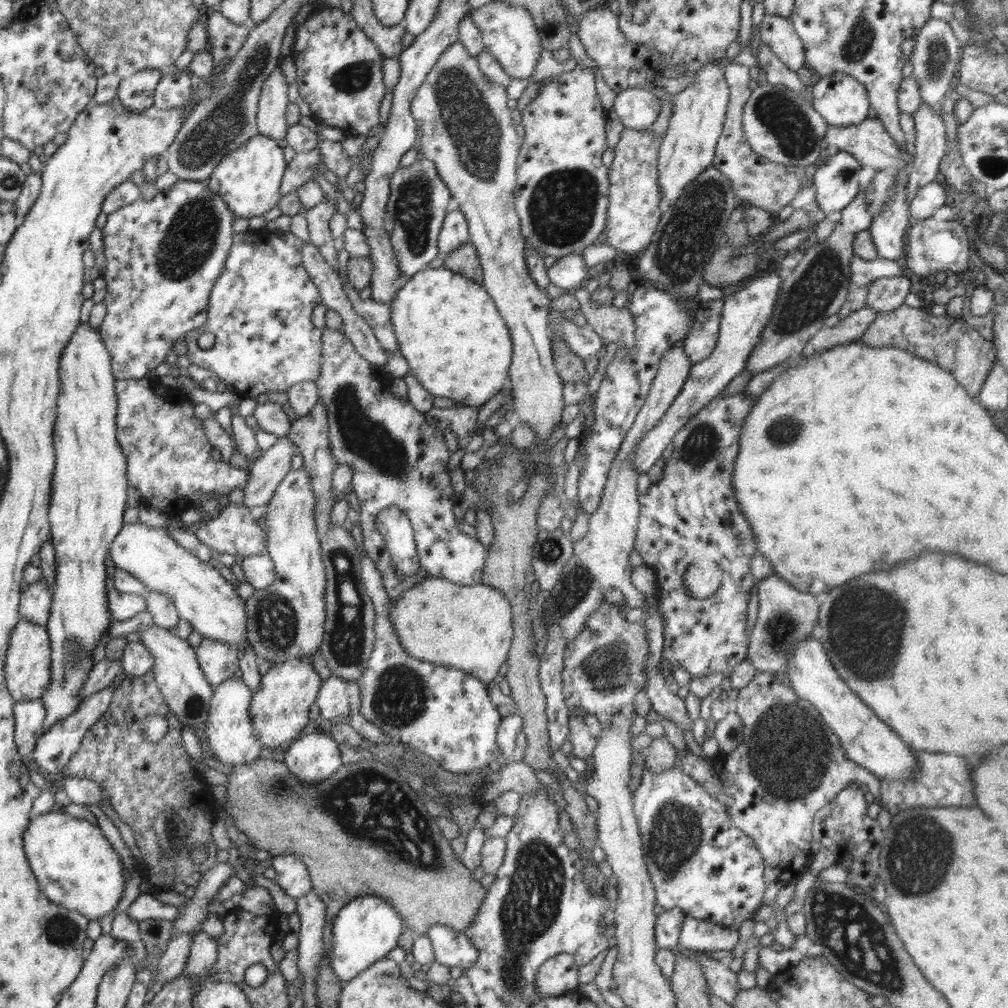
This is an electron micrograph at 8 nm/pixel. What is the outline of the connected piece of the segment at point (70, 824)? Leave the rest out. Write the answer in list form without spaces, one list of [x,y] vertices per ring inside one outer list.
[[[61,810],[30,817],[23,849],[41,893],[50,902],[91,919],[113,912],[124,892],[122,861],[98,825]]]

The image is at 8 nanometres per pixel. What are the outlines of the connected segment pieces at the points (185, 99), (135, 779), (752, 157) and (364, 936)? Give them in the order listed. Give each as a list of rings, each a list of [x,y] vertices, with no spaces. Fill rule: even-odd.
[[[188,73],[164,74],[154,90],[155,109],[184,111],[193,98],[191,80]]]
[[[151,670],[142,676],[126,675],[126,679],[114,691],[106,712],[86,732],[80,748],[61,770],[64,776],[87,778],[101,785],[114,812],[134,831],[134,840],[140,850],[137,871],[144,883],[148,882],[151,874],[167,870],[173,874],[173,885],[184,882],[187,886],[193,886],[218,862],[219,849],[211,835],[211,828],[218,816],[214,811],[218,802],[212,795],[212,786],[190,766],[189,754],[184,749],[180,735],[182,726],[162,697]],[[149,714],[163,716],[167,722],[166,734],[158,742],[150,742],[143,736],[142,723]],[[169,808],[178,810],[187,820],[188,846],[206,847],[207,857],[202,864],[192,862],[188,850],[182,851],[175,861],[159,855],[159,844],[152,824],[160,813]]]
[[[729,62],[725,67],[726,83],[730,87],[730,106],[726,110],[724,128],[715,149],[713,165],[731,181],[731,187],[738,201],[748,202],[754,207],[778,214],[786,206],[790,206],[796,193],[801,189],[801,179],[795,173],[786,171],[785,166],[762,158],[756,154],[744,135],[742,114],[744,106],[752,95],[749,88],[751,81],[750,67]]]
[[[374,895],[353,898],[339,910],[333,921],[333,949],[329,965],[340,982],[348,982],[371,964],[384,958],[390,950],[394,950],[403,930],[402,918],[387,900]]]

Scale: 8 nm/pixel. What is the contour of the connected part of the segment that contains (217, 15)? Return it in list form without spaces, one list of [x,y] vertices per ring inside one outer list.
[[[218,9],[208,11],[208,52],[212,55],[214,66],[220,65],[225,58],[232,58],[242,48],[251,29],[248,25],[234,24]]]

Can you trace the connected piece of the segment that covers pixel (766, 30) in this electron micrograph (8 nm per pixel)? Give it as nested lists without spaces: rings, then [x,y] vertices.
[[[765,14],[760,25],[760,36],[761,42],[766,43],[790,71],[798,71],[804,66],[805,46],[787,18]]]

